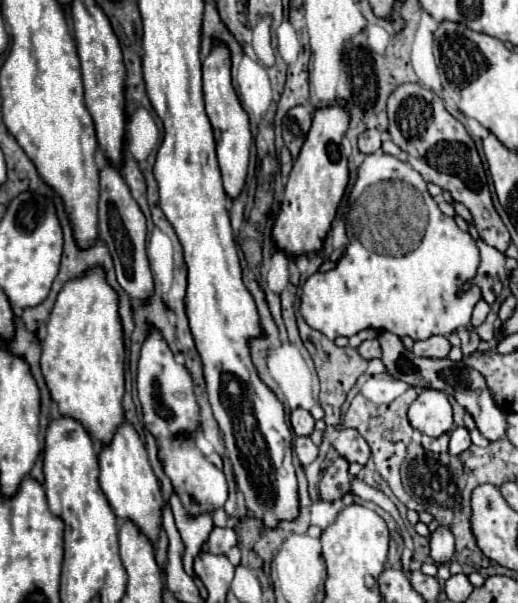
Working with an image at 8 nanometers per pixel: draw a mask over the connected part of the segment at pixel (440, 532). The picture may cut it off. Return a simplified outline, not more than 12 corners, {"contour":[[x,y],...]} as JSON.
{"contour":[[438,526],[430,534],[430,556],[440,566],[454,554],[454,536]]}

